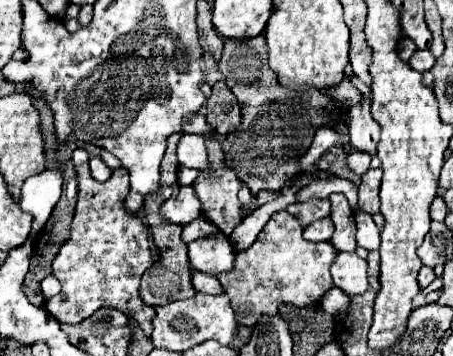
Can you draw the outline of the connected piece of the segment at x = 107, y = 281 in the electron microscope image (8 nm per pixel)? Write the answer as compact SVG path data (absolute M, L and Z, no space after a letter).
M84 149L74 151L72 161L78 169L78 205L76 205L76 213L72 219L70 239L60 247L60 253L56 255L56 259L52 263L52 275L62 283L62 293L48 299L46 309L54 319L58 319L58 323L80 323L86 317L90 317L94 311L98 311L100 307L114 307L114 309L120 309L122 313L126 313L128 317L136 319L138 325L142 327L142 331L150 337L154 309L142 303L138 291L140 291L140 277L148 267L154 265L154 257L152 257L150 245L148 245L148 229L142 225L142 221L138 217L128 215L124 209L124 199L130 191L128 169L120 167L114 171L110 181L98 183L90 175L88 159L90 159L90 155Z

